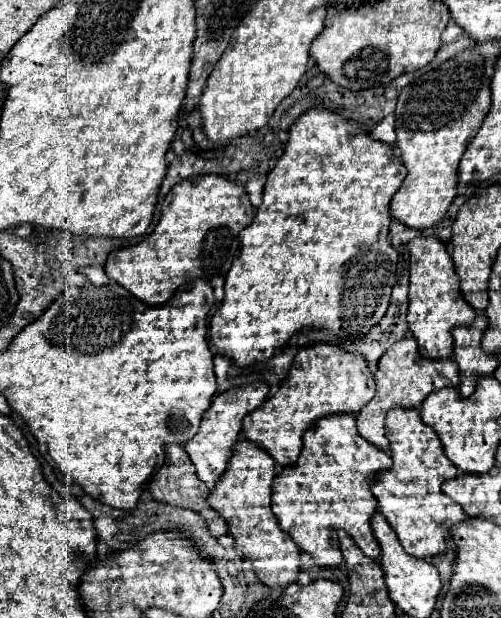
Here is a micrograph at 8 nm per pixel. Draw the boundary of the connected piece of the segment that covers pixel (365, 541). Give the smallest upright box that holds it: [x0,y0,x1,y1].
[272,414,392,568]

